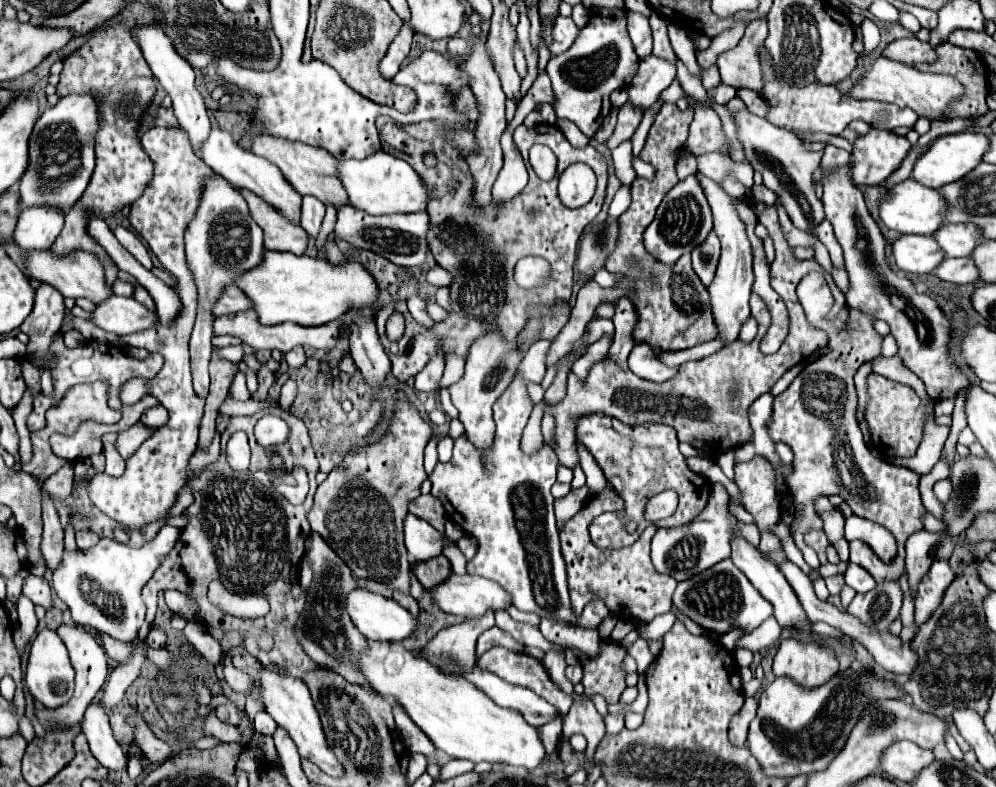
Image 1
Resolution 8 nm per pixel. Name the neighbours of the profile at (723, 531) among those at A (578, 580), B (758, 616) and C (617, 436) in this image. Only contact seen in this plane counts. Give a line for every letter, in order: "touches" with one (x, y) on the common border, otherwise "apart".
A: touches (653, 563)
B: touches (704, 570)
C: touches (694, 518)

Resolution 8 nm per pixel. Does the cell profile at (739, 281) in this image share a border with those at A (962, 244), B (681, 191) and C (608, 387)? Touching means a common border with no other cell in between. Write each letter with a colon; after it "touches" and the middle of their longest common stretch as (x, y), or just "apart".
A: apart
B: touches (707, 199)
C: touches (749, 304)

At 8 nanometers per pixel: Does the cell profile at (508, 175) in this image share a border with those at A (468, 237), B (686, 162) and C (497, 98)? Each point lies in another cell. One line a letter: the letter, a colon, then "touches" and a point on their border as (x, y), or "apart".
A: touches (526, 169)
B: apart
C: touches (502, 162)

